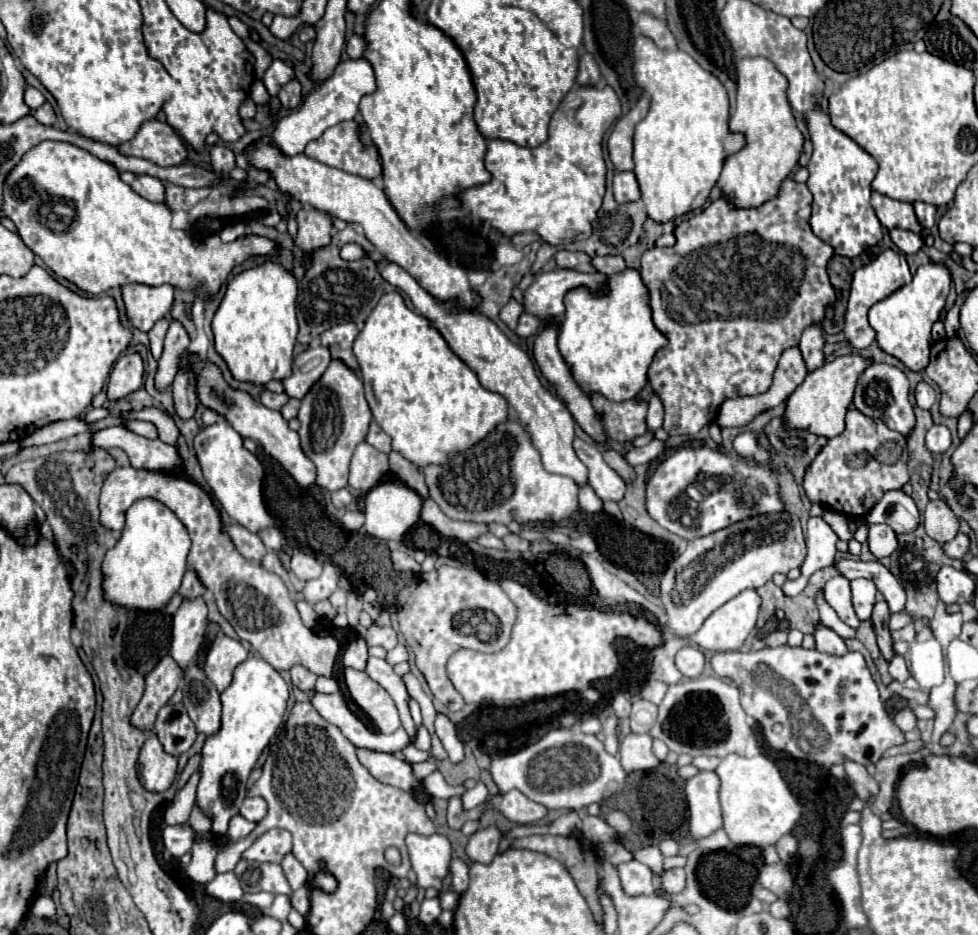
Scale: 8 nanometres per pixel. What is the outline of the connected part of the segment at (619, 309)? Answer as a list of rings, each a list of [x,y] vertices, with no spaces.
[[[627,268],[609,276],[609,294],[603,298],[591,296],[587,288],[567,292],[557,346],[587,398],[593,394],[601,394],[611,402],[637,398],[647,384],[647,368],[653,356],[665,344],[667,338],[653,326],[649,292],[637,270]]]

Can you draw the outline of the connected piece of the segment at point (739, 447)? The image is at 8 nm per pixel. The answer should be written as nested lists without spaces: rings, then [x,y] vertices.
[[[751,432],[739,434],[739,436],[735,438],[733,446],[735,446],[735,450],[737,450],[737,454],[739,454],[741,458],[747,458],[747,460],[753,458],[753,460],[757,460],[757,462],[761,462],[761,464],[765,464],[767,458],[769,458],[769,454],[767,454],[763,448],[759,448],[757,438],[755,438],[755,434],[751,434]]]

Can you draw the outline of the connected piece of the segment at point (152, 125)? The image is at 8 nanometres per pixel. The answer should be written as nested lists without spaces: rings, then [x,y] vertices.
[[[149,120],[141,124],[133,140],[119,146],[119,152],[125,156],[151,160],[157,166],[179,166],[187,162],[189,148],[181,140],[181,136],[177,136],[177,132],[169,128],[167,122]]]

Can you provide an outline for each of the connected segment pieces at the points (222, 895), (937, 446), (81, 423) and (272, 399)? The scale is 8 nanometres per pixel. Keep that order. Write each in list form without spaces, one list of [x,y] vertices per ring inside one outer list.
[[[225,872],[225,874],[217,874],[207,886],[205,886],[207,894],[229,904],[229,902],[239,902],[243,896],[243,888],[237,880],[237,876],[233,872]]]
[[[933,426],[927,432],[927,448],[931,452],[943,454],[949,446],[951,446],[951,434],[949,434],[949,430],[945,426]]]
[[[71,418],[71,420],[53,422],[53,424],[47,424],[47,426],[35,430],[27,438],[23,438],[21,440],[21,446],[27,448],[27,446],[43,446],[43,444],[49,444],[49,442],[57,442],[57,440],[63,440],[63,438],[69,438],[69,436],[75,436],[75,434],[81,434],[89,426],[91,424],[85,422],[83,418]]]
[[[265,390],[265,392],[259,396],[259,400],[261,400],[261,404],[265,404],[265,406],[271,408],[271,410],[281,410],[281,408],[287,404],[289,396],[287,396],[285,392],[281,392],[281,394],[273,394],[273,392]]]

